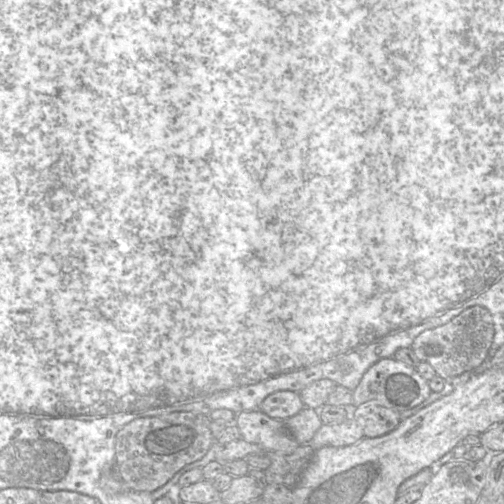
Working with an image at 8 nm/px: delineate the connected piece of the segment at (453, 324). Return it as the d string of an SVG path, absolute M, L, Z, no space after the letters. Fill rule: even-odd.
M481 306L465 309L445 325L420 333L411 349L420 362L427 362L436 375L447 379L479 367L488 356L494 338L494 323L490 312Z

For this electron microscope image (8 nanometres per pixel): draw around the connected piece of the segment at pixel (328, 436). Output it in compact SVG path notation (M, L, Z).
M346 419L339 424L322 424L308 444L317 450L324 446L348 446L364 437L355 419Z

